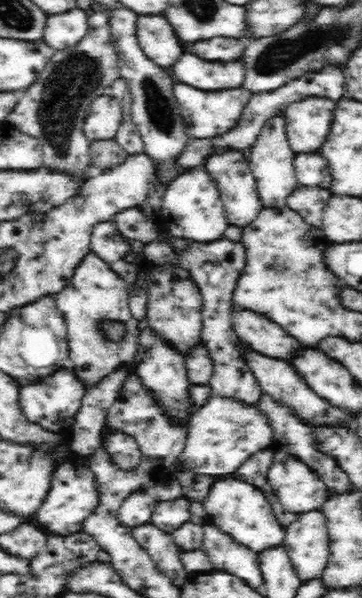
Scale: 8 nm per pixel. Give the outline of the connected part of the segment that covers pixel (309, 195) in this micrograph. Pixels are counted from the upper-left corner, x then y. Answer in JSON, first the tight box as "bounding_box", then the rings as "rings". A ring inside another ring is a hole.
{"bounding_box":[287,187,332,228],"rings":[[[300,187],[287,197],[287,207],[297,212],[309,225],[321,228],[324,209],[332,193],[327,188]]]}

